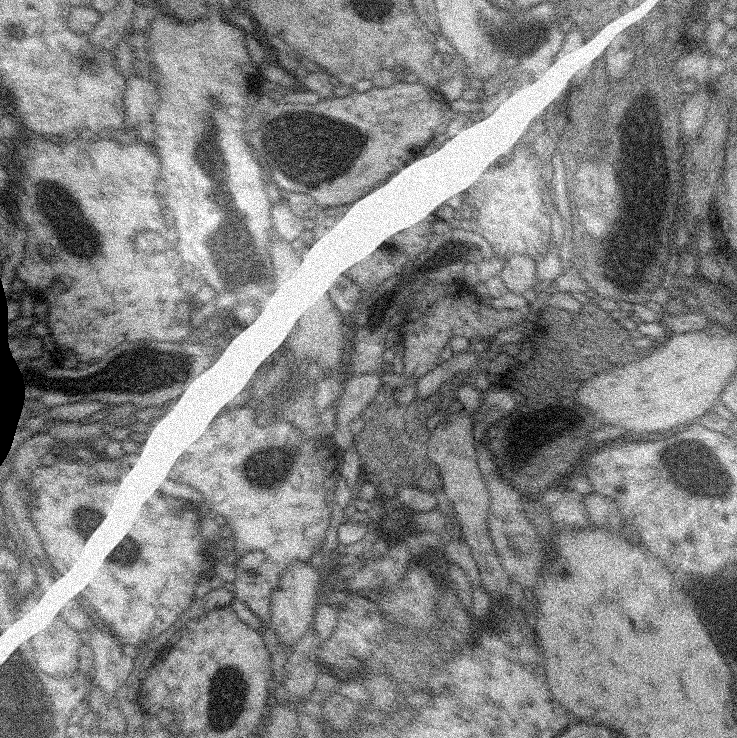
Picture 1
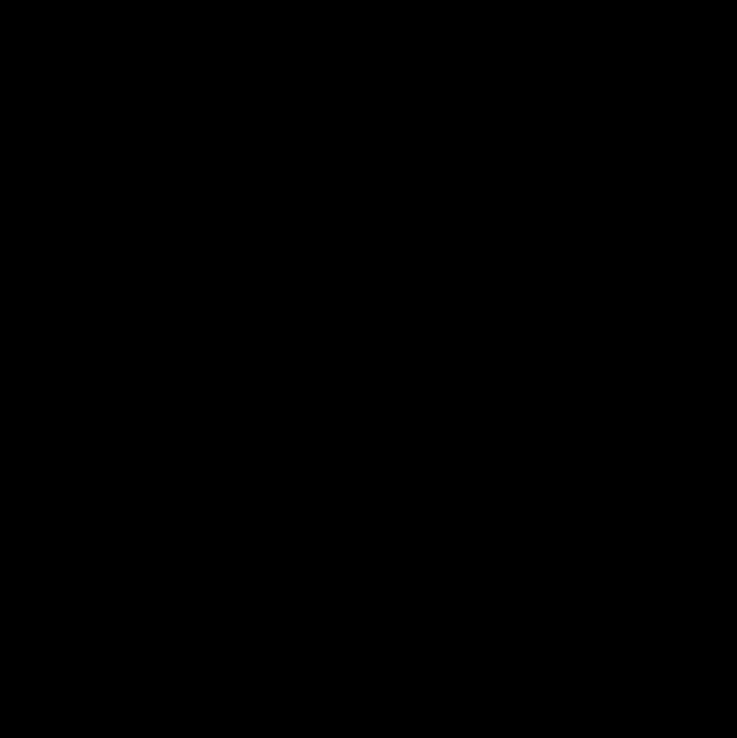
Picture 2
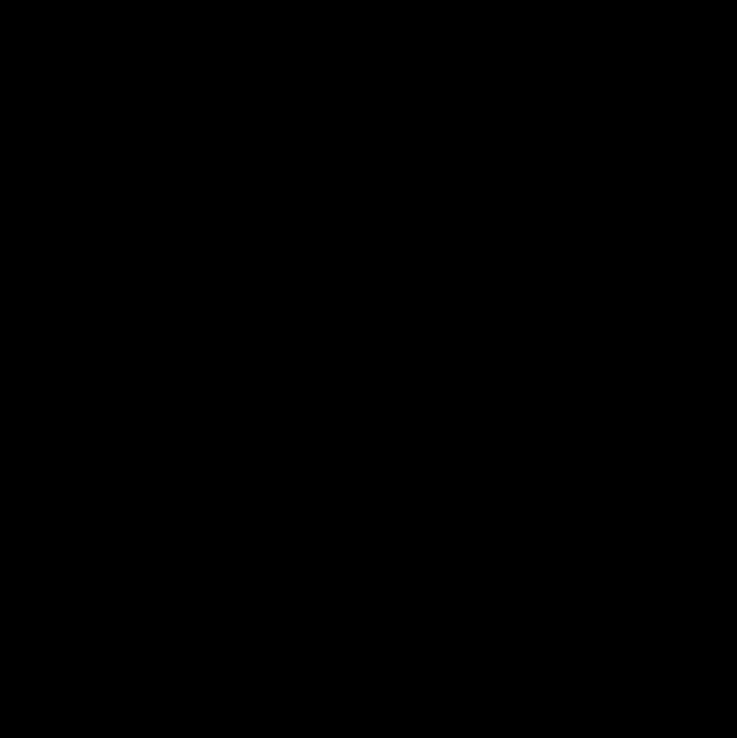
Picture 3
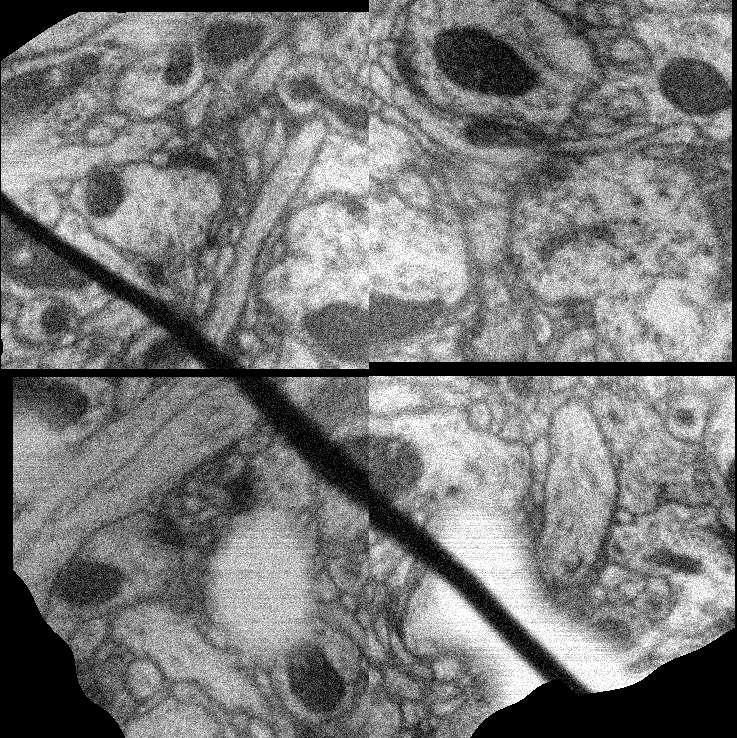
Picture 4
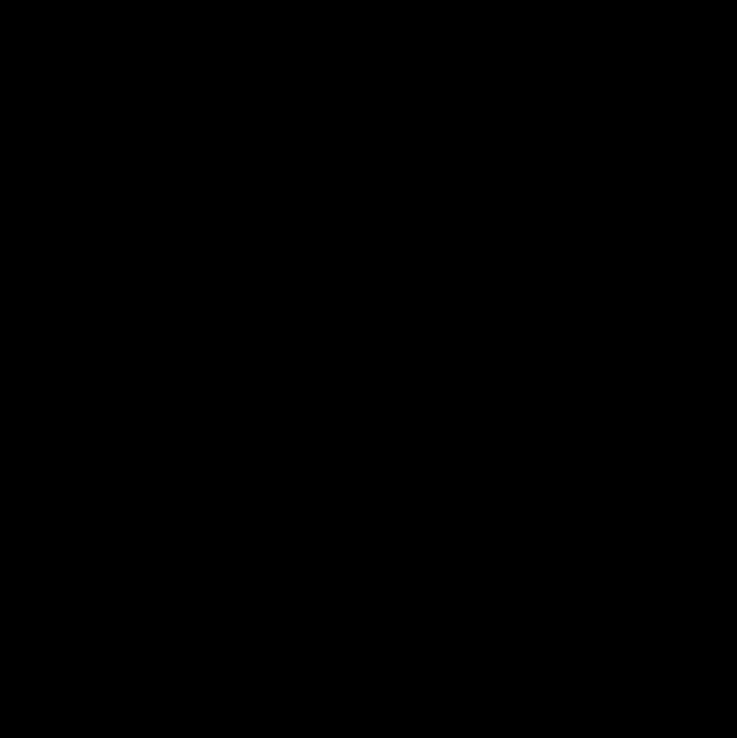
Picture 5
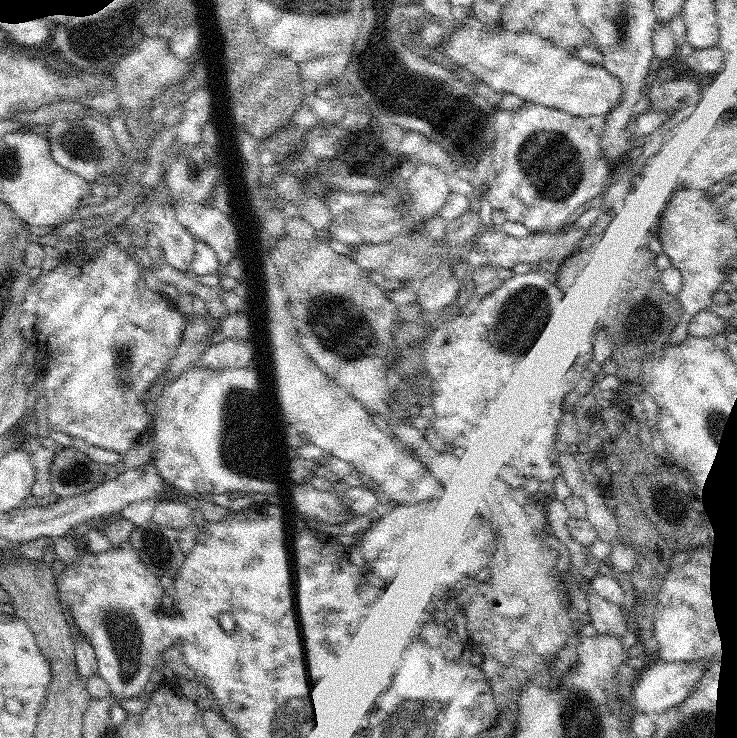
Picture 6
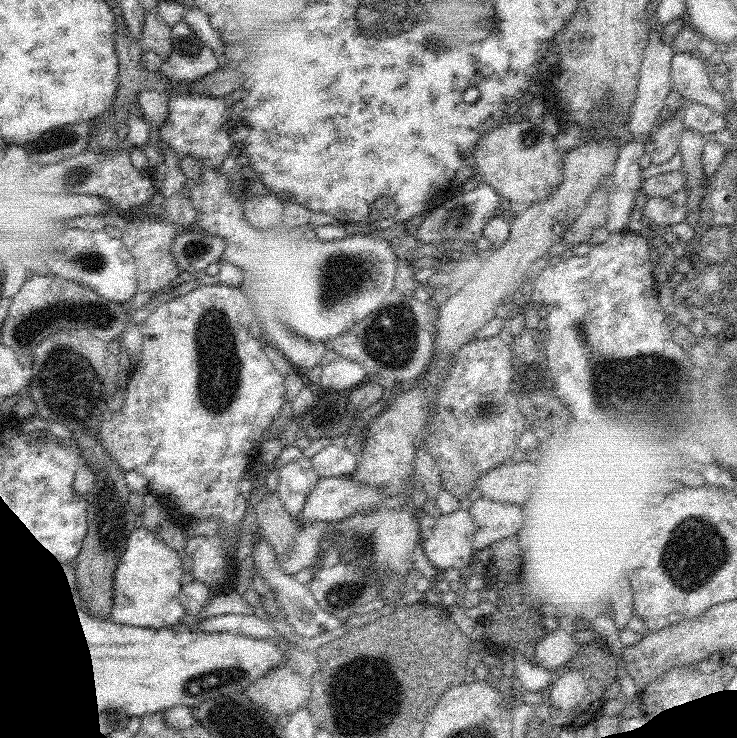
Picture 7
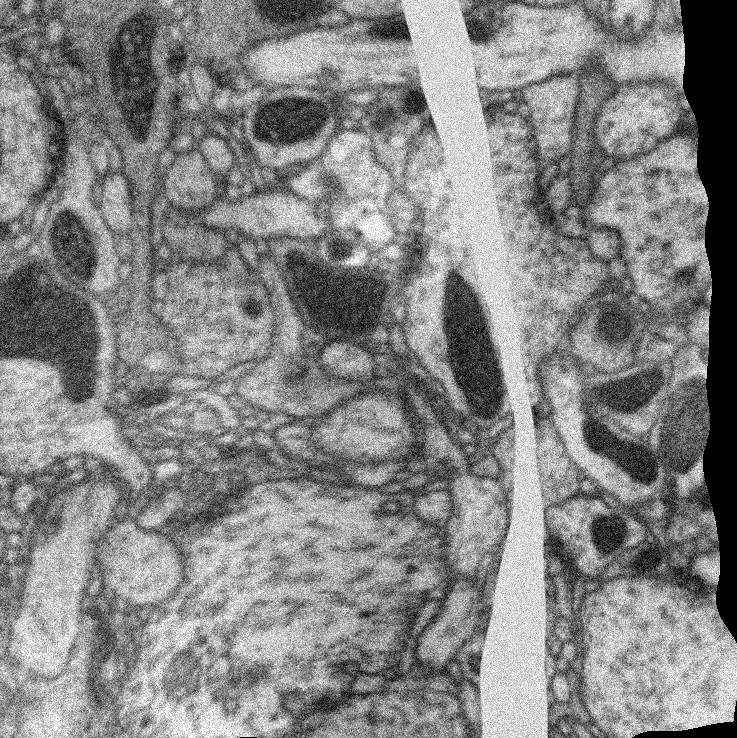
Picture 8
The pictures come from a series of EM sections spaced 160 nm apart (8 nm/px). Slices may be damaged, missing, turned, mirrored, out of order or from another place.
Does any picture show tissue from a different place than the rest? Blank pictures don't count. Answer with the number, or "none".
none

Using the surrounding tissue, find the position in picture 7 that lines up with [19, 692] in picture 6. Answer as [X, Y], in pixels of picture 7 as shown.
[69, 49]

